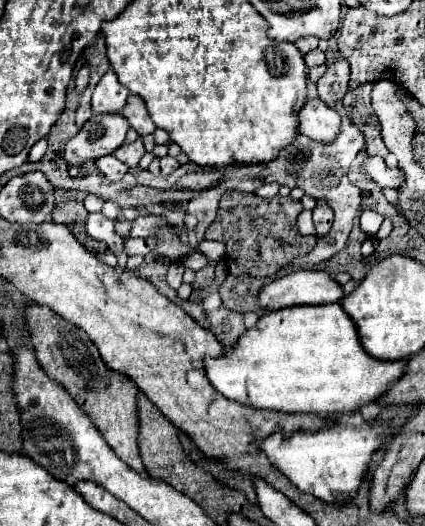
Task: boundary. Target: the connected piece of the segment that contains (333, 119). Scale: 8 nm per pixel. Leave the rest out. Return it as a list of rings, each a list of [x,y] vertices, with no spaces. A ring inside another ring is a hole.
[[[319,98],[305,100],[303,108],[297,110],[297,120],[299,120],[297,132],[313,140],[333,142],[335,134],[339,134],[339,124],[341,124],[339,114]]]

